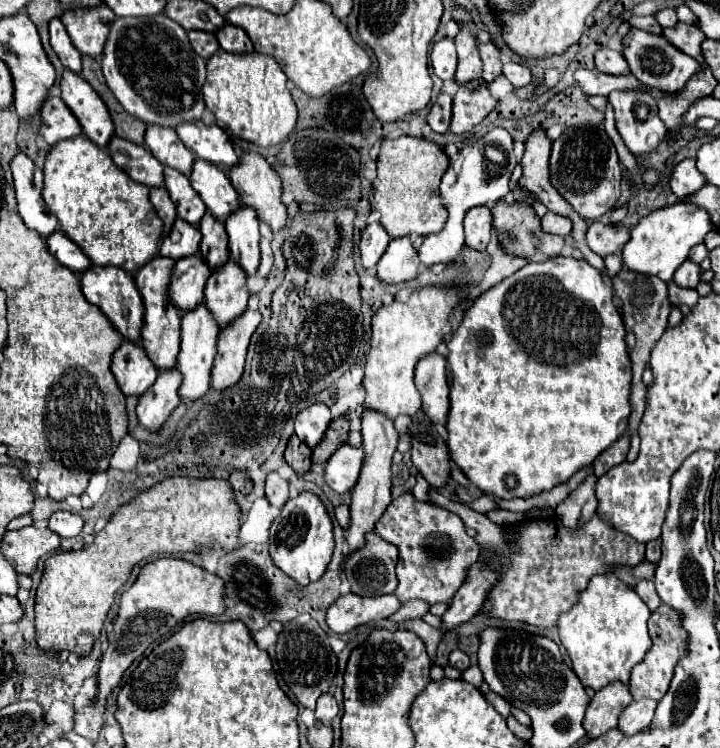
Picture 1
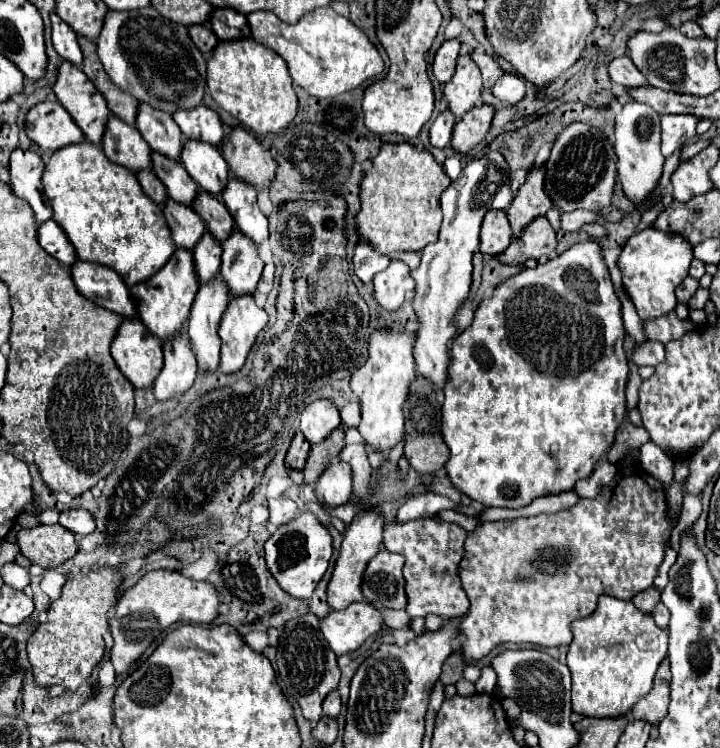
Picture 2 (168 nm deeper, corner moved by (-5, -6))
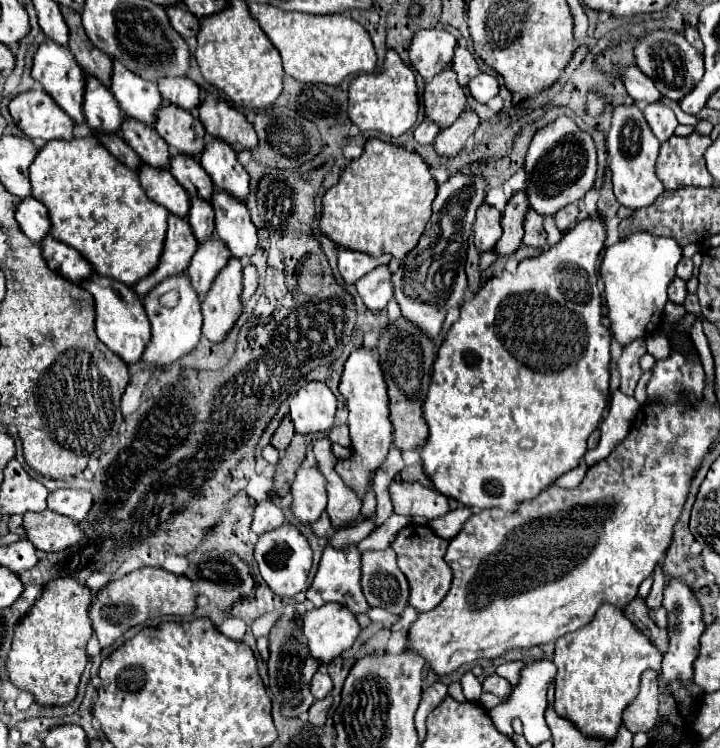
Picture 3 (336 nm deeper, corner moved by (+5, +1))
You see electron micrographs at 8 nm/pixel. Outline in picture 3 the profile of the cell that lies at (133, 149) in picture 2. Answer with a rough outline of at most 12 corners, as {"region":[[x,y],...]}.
{"region":[[86,74],[84,116],[92,132],[124,120],[110,88]]}

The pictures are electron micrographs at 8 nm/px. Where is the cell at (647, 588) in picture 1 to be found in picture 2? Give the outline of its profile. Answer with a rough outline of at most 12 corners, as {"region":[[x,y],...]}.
{"region":[[662,603],[654,607],[652,617],[660,629],[668,627],[668,609]]}

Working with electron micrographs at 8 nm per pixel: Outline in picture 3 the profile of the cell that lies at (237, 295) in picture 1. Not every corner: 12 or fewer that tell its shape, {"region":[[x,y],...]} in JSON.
{"region":[[216,188],[216,236],[250,256],[258,236],[246,204]]}

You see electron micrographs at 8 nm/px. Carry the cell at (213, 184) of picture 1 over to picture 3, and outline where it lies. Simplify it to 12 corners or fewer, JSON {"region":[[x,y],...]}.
{"region":[[162,104],[154,128],[172,150],[200,156],[206,130],[194,112]]}

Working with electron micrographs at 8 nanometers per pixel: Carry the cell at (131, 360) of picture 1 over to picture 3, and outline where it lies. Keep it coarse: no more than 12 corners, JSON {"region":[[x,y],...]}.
{"region":[[92,274],[80,284],[96,306],[96,334],[126,364],[150,338],[130,286]]}

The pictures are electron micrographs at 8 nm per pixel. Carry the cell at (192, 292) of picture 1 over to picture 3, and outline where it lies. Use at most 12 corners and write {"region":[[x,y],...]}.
{"region":[[190,198],[188,222],[194,236],[214,234],[214,210],[208,200]]}

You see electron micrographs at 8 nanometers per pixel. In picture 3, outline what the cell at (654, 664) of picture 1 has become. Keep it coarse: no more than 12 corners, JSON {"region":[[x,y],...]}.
{"region":[[656,672],[642,674],[636,700],[624,712],[624,726],[648,732],[658,722]]}

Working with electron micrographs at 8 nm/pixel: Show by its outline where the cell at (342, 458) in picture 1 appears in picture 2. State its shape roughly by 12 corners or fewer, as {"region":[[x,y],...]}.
{"region":[[334,459],[316,483],[326,505],[346,505],[352,467]]}

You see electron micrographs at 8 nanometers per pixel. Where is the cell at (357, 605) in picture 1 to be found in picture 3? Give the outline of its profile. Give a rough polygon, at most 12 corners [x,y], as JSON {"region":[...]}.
{"region":[[340,604],[302,616],[310,656],[322,664],[360,634]]}

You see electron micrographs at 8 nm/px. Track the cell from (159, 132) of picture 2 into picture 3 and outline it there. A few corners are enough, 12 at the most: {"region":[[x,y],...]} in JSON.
{"region":[[112,58],[110,90],[126,116],[154,126],[154,82]]}

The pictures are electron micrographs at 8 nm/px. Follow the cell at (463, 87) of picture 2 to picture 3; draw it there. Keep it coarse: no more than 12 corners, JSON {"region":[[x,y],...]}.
{"region":[[444,68],[424,88],[426,116],[440,130],[466,106],[454,70]]}

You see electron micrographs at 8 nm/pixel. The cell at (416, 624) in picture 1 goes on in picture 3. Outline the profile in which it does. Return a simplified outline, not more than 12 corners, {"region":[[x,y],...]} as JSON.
{"region":[[356,546],[324,548],[306,598],[368,610]]}

